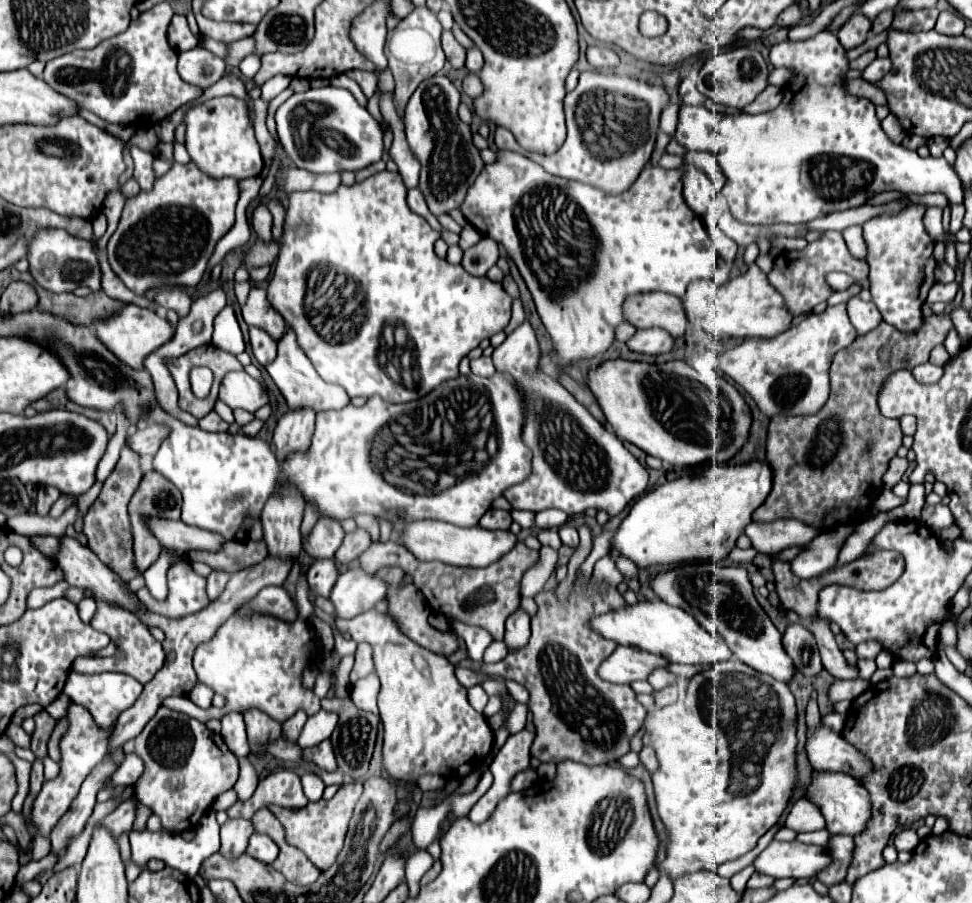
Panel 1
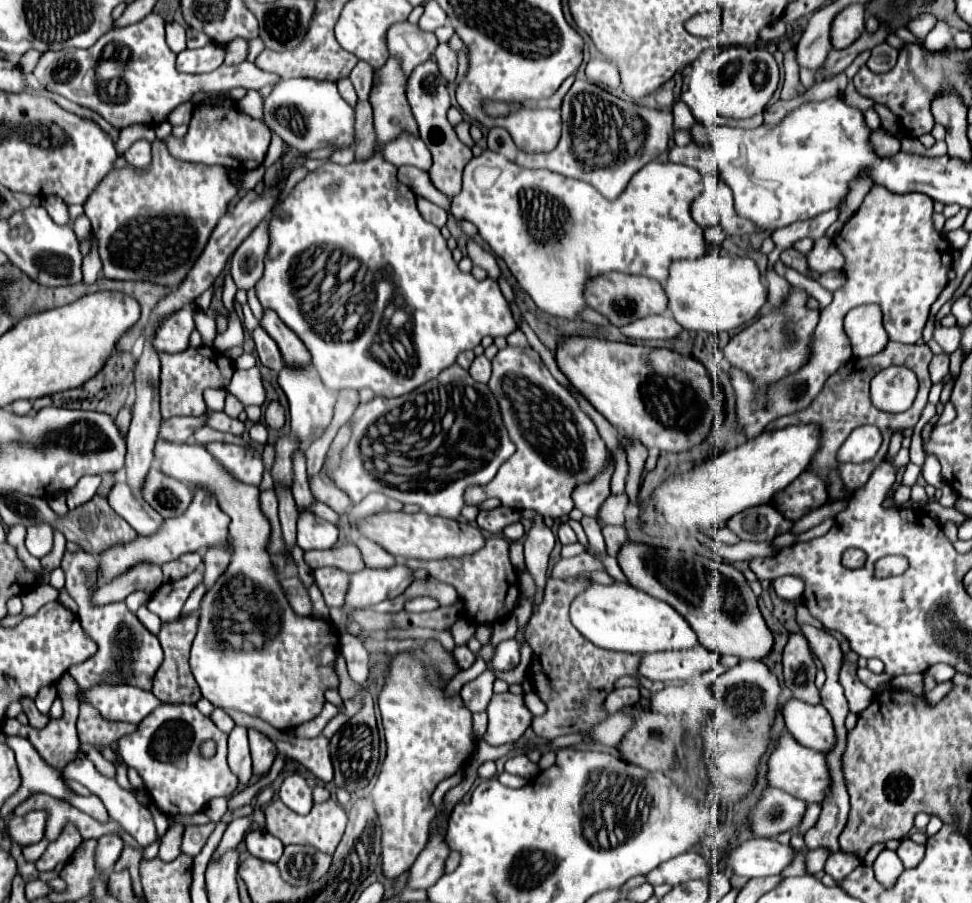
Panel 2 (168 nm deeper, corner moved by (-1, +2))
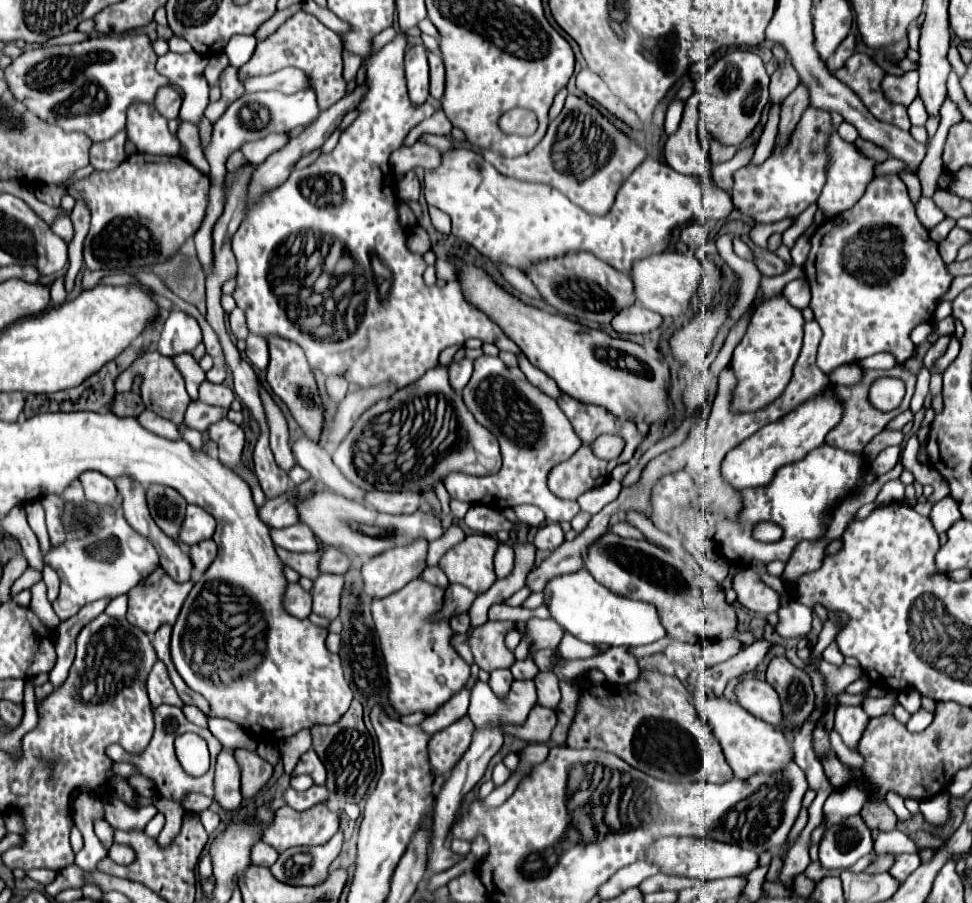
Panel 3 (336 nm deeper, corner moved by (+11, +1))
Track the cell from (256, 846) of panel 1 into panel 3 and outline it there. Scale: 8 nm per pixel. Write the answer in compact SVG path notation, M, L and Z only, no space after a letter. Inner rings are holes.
M258 841L254 847L252 847L252 863L254 865L264 865L264 867L270 867L276 859L278 859L278 853L274 847Z

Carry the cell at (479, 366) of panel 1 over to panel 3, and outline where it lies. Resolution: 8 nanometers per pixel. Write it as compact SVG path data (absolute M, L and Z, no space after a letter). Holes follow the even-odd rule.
M462 359L462 361L458 361L458 363L452 363L452 365L448 367L450 385L452 385L456 391L462 391L464 385L466 385L466 383L470 381L470 377L472 377L472 369L474 369L474 365L472 365L470 359Z

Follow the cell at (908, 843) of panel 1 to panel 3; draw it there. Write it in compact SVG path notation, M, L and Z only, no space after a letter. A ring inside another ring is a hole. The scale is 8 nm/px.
M904 853L904 855L896 855L894 857L894 863L890 867L890 875L898 881L898 883L904 883L904 879L908 879L910 873L914 873L920 865L920 857L916 853Z

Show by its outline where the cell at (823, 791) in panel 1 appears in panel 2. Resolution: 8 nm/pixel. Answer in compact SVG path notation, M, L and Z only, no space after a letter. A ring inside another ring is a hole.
M782 732L776 748L772 750L770 758L768 758L768 770L766 770L766 780L770 786L776 786L776 788L782 788L786 790L788 794L812 804L812 802L818 802L822 804L824 802L824 796L828 794L828 784L830 784L830 778L828 778L828 766L826 766L826 758L822 752L816 752L816 750L810 750L802 744L798 744L788 732Z

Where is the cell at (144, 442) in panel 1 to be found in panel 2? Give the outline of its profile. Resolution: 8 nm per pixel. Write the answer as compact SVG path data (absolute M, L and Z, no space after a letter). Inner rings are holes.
M204 412L202 416L196 418L182 418L182 416L168 418L162 422L160 432L166 432L166 438L170 442L190 442L192 434L208 422L208 416L210 412Z

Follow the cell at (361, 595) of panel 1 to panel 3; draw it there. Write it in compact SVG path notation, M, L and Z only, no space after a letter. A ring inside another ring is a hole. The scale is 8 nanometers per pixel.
M420 539L406 547L394 547L362 565L362 591L370 599L386 597L424 571L428 543Z

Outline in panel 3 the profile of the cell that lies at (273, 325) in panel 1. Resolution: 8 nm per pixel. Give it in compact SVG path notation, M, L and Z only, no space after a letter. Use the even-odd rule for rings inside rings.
M266 335L268 349L270 349L270 365L268 365L268 385L272 391L286 403L290 409L292 417L298 421L298 425L312 435L312 439L318 439L320 427L322 427L322 407L318 401L318 391L316 391L316 381L312 375L312 369L308 367L308 361L304 357L304 351L300 345L280 339L278 335Z

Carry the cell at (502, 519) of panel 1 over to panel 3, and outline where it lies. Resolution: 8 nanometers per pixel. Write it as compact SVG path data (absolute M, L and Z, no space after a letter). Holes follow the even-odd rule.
M472 505L464 517L466 525L476 531L476 533L484 533L484 535L494 535L496 531L510 531L512 523L498 511L484 507L484 505Z

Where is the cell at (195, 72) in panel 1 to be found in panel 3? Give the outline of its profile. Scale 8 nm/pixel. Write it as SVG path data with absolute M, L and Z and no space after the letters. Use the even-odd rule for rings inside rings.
M166 53L158 59L156 69L160 75L168 77L172 85L184 91L184 99L180 108L180 119L200 125L204 111L210 103L210 85L204 79L204 67L208 65L208 57L190 53Z

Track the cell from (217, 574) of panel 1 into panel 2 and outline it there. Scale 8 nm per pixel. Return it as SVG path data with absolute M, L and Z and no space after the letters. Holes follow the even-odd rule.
M208 548L202 556L204 562L204 586L210 588L220 574L228 568L230 552L226 548Z

